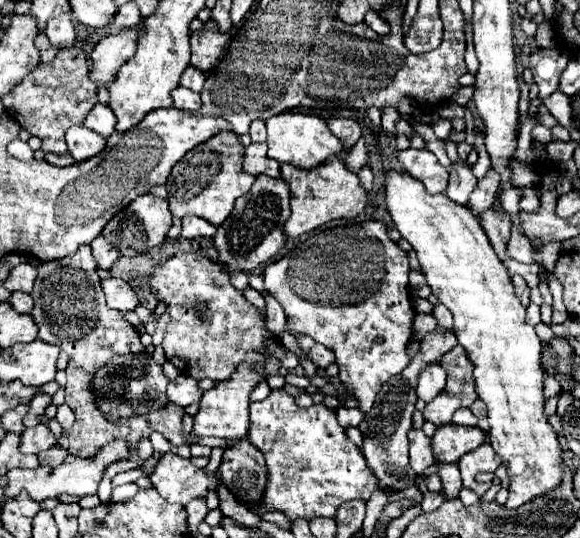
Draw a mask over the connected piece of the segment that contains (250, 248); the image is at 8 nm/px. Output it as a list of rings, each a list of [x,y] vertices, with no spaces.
[[[260,174],[254,186],[236,200],[236,206],[228,220],[218,226],[214,236],[214,244],[220,252],[220,262],[228,266],[228,270],[252,272],[254,268],[266,264],[272,256],[280,252],[286,242],[284,222],[290,214],[290,188],[282,178],[270,178]]]

